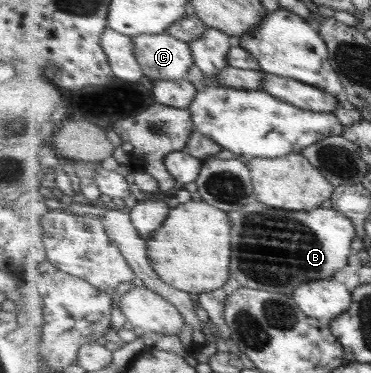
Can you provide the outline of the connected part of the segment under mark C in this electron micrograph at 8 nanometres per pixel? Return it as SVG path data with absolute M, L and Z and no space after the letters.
M168 32L133 37L133 41L137 58L151 78L183 79L196 64L192 45Z

